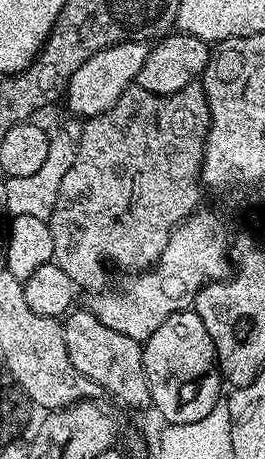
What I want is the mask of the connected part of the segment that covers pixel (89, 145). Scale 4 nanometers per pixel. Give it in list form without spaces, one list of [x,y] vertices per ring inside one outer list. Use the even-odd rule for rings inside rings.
[[[135,84],[123,92],[120,100],[116,100],[116,104],[112,104],[112,108],[108,108],[103,114],[97,114],[95,118],[89,119],[83,126],[86,127],[83,128],[82,135],[77,135],[76,138],[74,163],[72,168],[68,168],[64,181],[60,184],[60,192],[56,196],[56,208],[52,208],[48,221],[52,232],[53,262],[60,268],[64,268],[64,272],[68,272],[68,276],[72,276],[72,280],[83,291],[98,292],[105,287],[102,286],[106,282],[106,274],[102,271],[102,265],[105,262],[111,262],[112,265],[119,266],[122,270],[130,270],[129,272],[141,272],[150,269],[164,252],[172,231],[187,221],[199,209],[199,207],[197,208],[198,190],[200,191],[206,134],[210,130],[210,109],[208,108],[206,93],[203,92],[201,85],[195,84],[188,88],[180,88],[180,92],[172,92],[171,94],[153,94]]]

